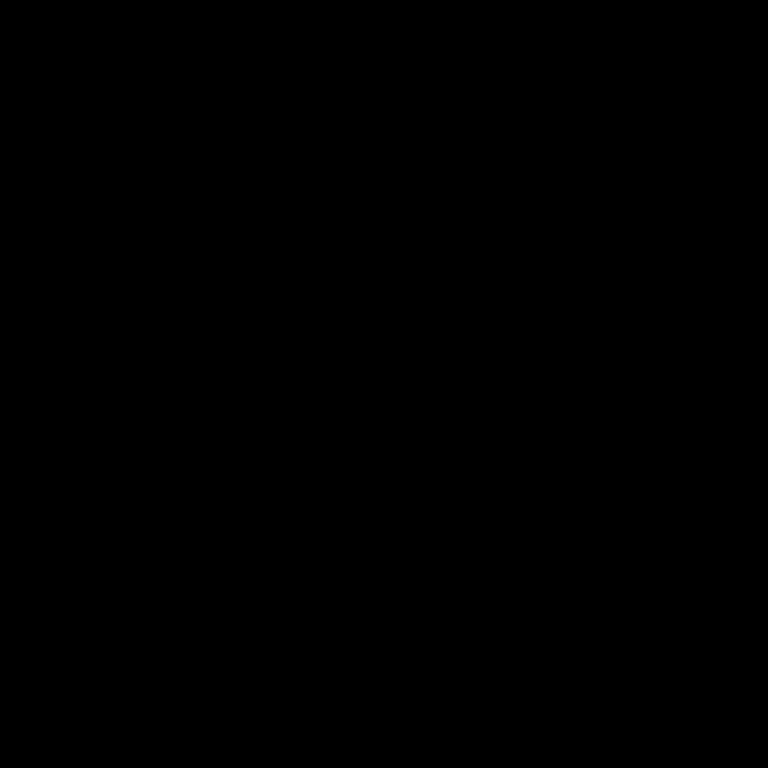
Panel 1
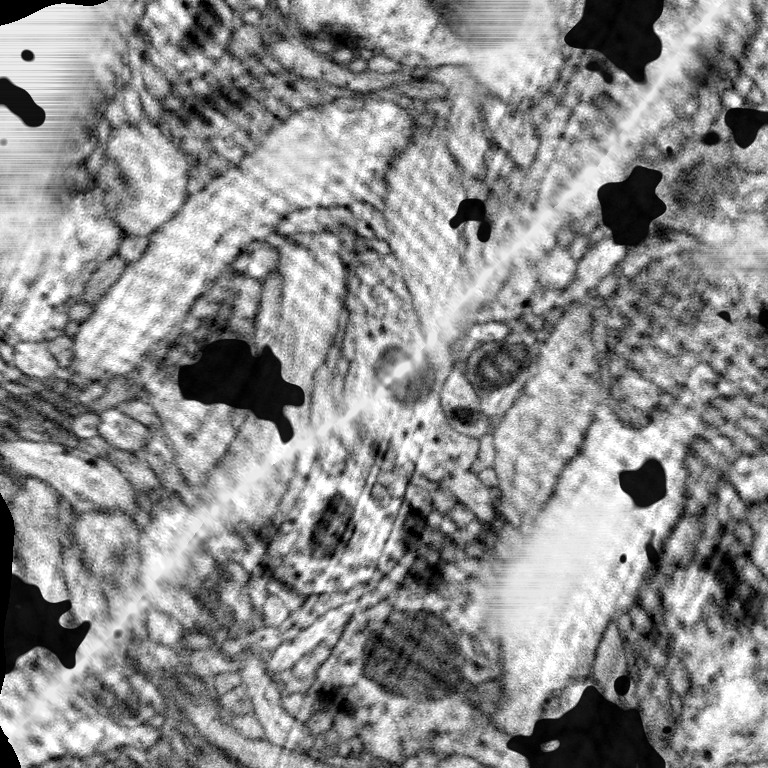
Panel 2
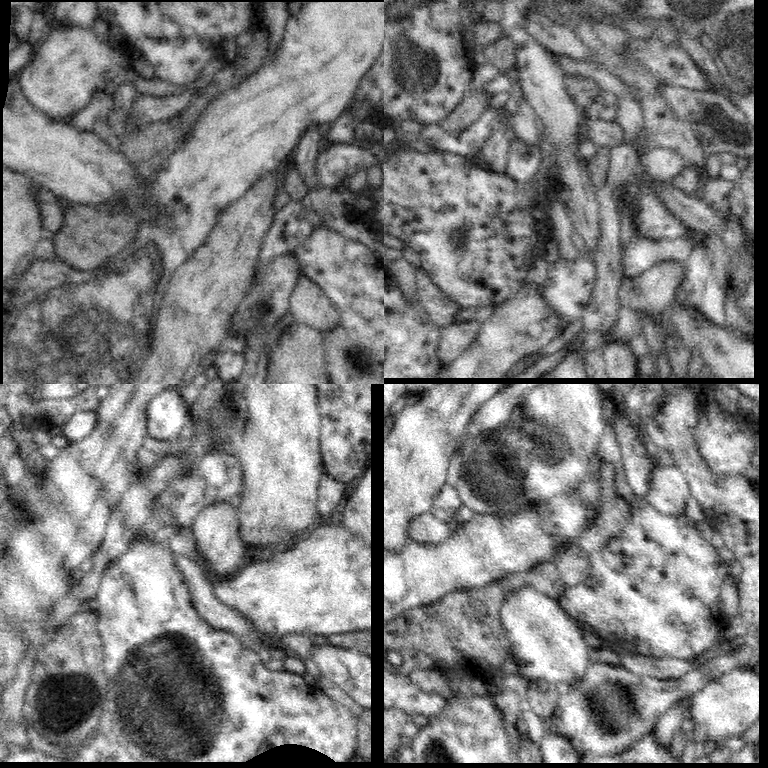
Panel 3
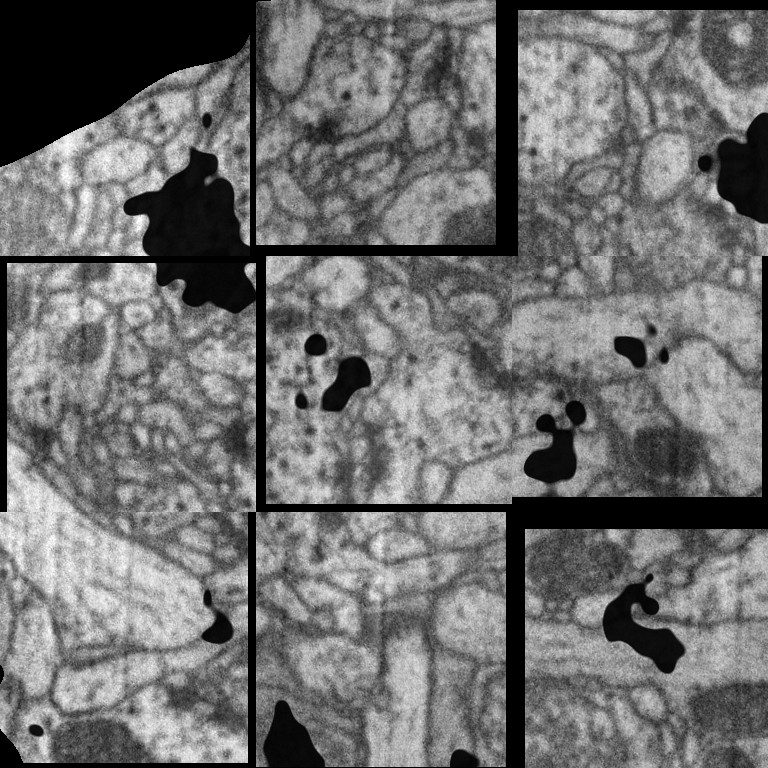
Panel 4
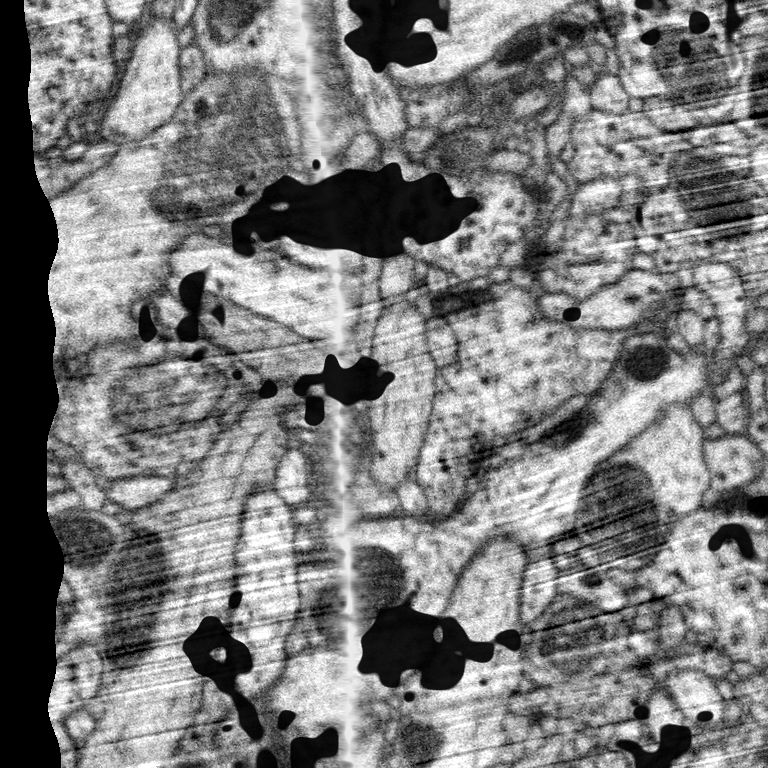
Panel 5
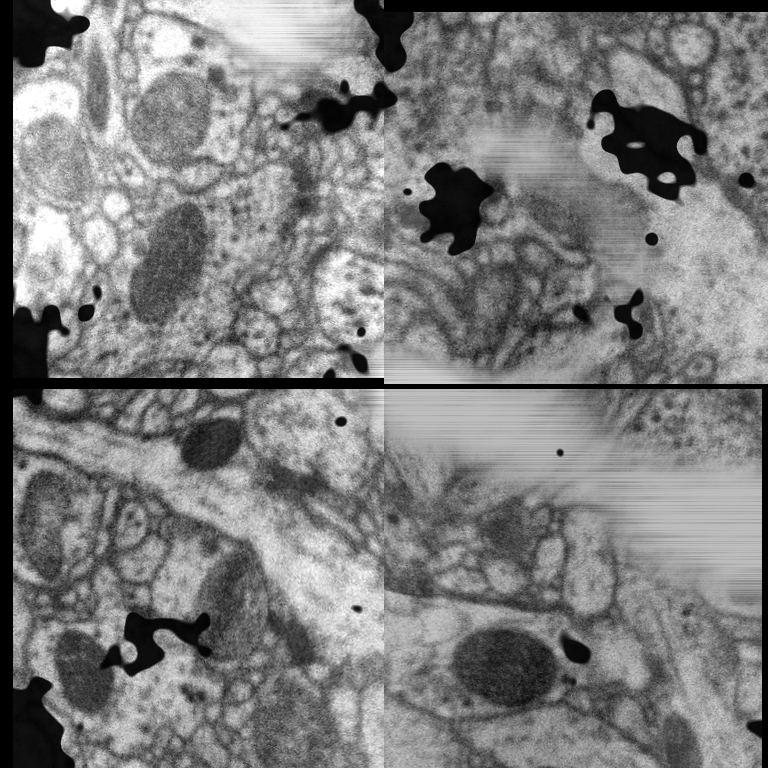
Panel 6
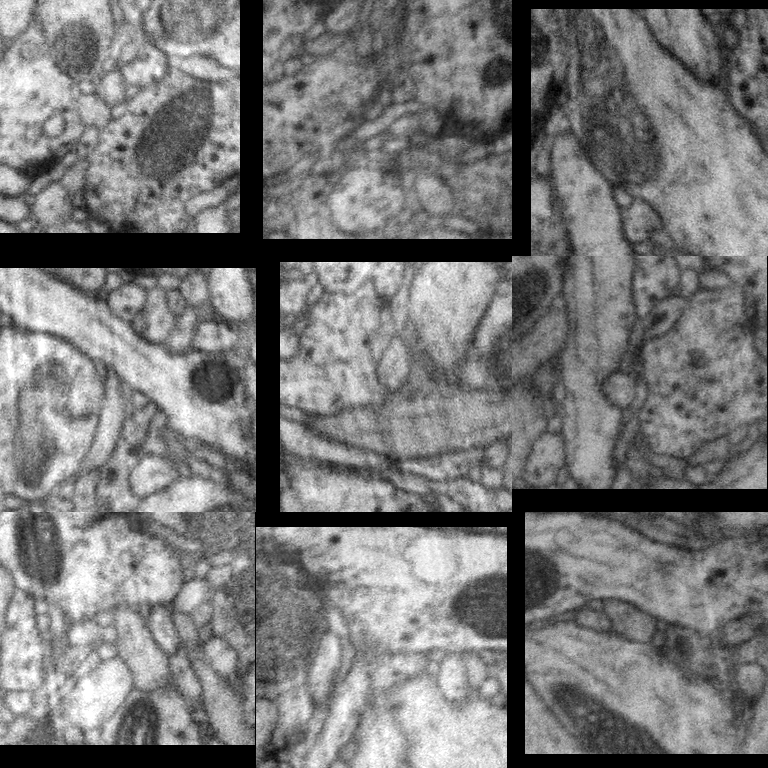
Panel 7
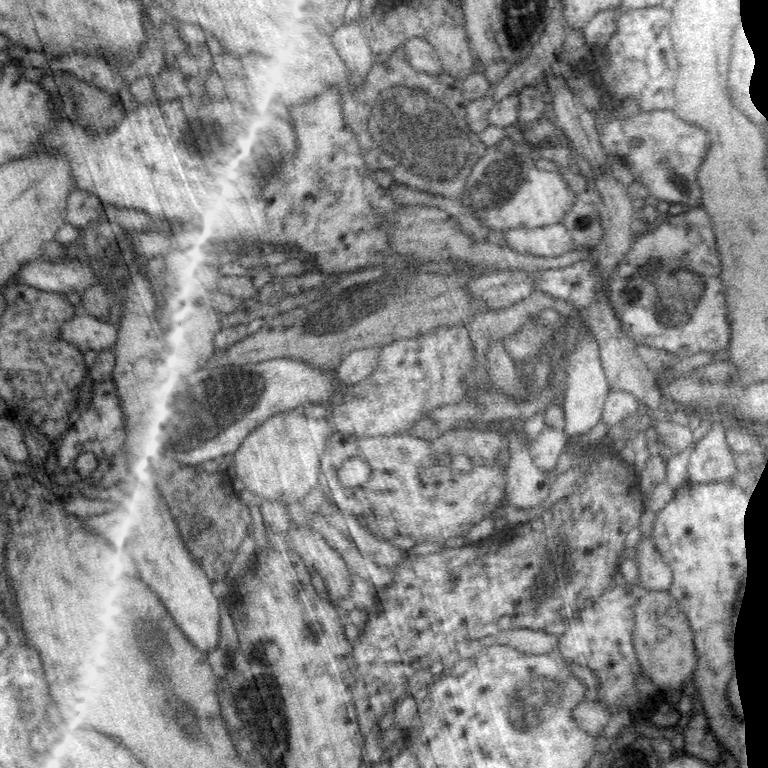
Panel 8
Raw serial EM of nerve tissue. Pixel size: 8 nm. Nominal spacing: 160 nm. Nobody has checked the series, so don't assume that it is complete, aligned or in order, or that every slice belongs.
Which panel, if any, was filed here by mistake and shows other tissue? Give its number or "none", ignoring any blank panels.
none

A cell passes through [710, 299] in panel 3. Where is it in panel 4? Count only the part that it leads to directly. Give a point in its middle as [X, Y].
[354, 82]

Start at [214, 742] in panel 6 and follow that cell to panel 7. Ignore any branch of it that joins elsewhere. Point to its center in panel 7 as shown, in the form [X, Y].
[224, 715]

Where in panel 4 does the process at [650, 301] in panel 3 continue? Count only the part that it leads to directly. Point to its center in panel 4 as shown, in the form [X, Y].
[297, 233]

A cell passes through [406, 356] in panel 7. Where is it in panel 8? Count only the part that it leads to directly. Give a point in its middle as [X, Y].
[354, 369]

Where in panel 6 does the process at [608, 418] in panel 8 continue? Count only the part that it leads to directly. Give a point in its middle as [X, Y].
[127, 418]

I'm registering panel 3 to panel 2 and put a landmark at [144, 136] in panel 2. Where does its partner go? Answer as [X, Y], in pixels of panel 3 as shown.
[531, 653]

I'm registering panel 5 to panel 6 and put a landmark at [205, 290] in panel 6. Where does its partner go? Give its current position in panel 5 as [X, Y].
[662, 213]

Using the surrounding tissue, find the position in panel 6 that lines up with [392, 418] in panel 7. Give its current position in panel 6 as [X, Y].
[365, 488]

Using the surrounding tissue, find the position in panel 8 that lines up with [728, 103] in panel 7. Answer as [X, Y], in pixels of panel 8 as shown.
[40, 660]

